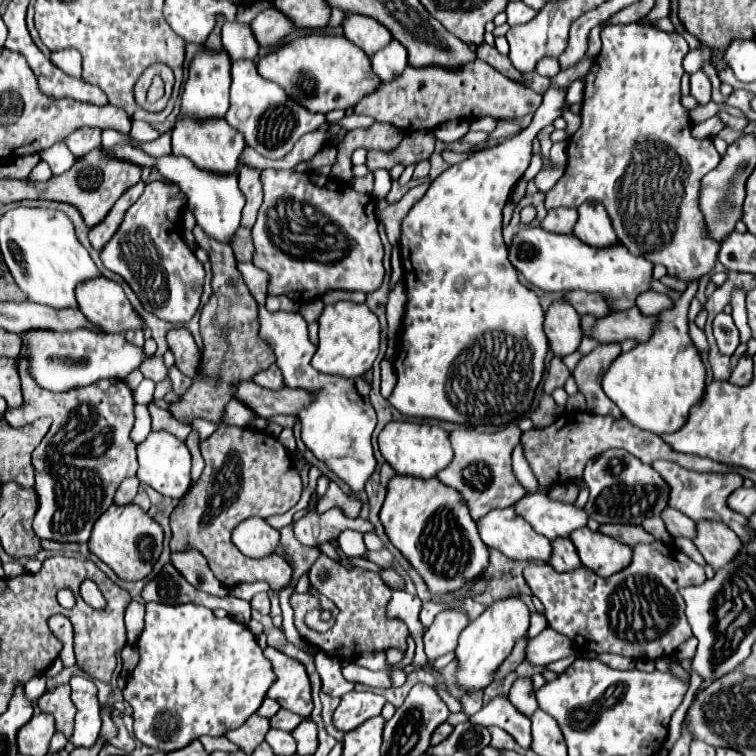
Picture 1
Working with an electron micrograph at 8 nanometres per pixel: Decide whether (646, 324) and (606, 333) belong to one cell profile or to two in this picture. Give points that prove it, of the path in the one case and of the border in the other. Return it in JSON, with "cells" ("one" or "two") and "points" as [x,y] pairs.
{"cells":"one","points":[[606,330]]}

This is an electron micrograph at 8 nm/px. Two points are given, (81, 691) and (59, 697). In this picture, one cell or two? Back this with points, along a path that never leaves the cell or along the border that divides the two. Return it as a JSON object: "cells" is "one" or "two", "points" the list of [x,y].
{"cells":"two","points":[[69,684],[71,699],[77,708],[74,733],[72,738],[69,739]]}

